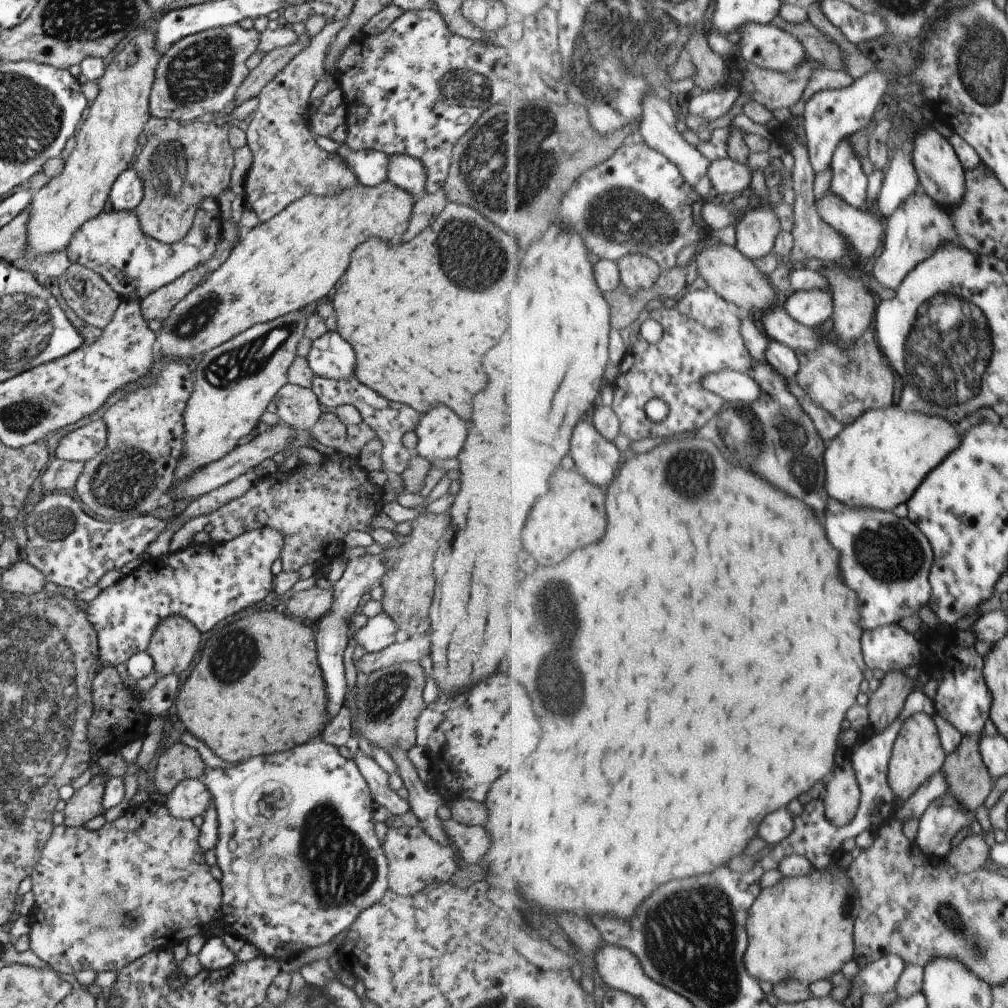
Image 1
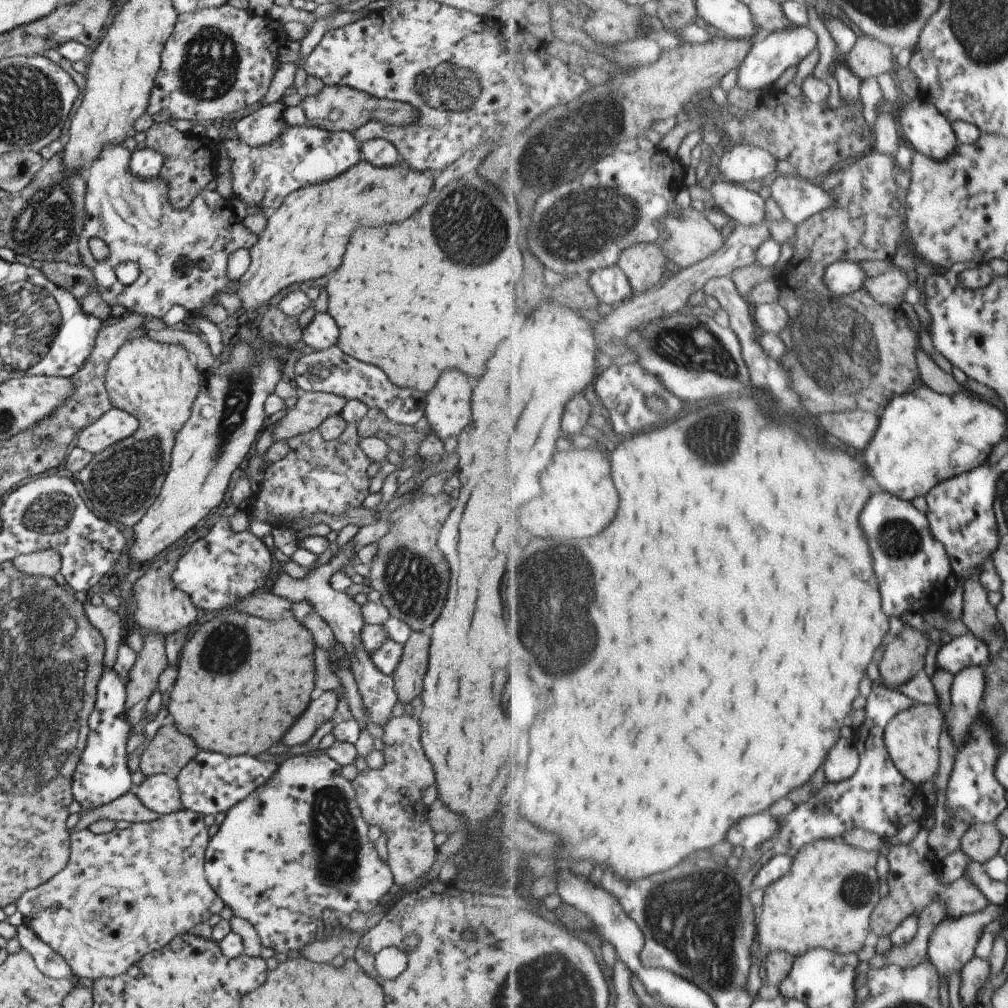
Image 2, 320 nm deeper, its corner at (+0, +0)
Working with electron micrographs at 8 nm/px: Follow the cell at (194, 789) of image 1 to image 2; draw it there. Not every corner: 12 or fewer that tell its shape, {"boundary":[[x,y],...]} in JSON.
{"boundary":[[167,774],[147,776],[131,791],[159,815],[181,809],[179,784]]}

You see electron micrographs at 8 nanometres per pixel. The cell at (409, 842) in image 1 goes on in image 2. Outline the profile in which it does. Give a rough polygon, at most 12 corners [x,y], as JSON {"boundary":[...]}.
{"boundary":[[416,717],[382,726],[383,767],[351,780],[394,887],[430,872],[434,784]]}

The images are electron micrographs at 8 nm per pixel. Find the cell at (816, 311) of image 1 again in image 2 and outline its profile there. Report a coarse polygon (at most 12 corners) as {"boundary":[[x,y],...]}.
{"boundary":[[838,261],[823,282],[836,297],[865,287],[867,274],[859,262]]}

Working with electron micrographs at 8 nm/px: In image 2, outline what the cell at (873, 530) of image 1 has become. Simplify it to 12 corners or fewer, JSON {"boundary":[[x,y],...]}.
{"boundary":[[875,490],[861,526],[887,616],[925,616],[954,569],[926,512]]}

